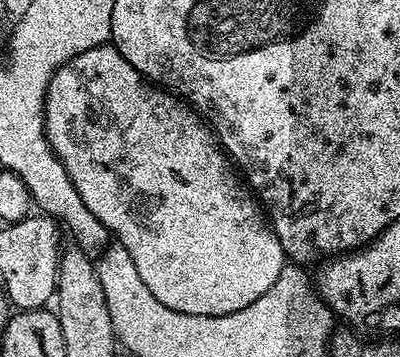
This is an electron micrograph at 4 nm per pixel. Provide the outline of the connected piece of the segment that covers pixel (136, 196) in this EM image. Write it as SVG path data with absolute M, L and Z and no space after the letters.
M107 43L100 47L92 47L88 51L76 55L71 61L64 63L54 72L50 80L50 86L46 89L46 111L44 116L46 119L46 138L48 143L52 147L52 151L60 159L60 163L64 163L64 171L68 171L76 191L80 191L80 199L84 199L84 207L88 207L88 211L92 211L92 215L96 215L96 219L100 219L100 223L104 223L104 227L112 235L113 240L117 244L123 245L128 251L128 255L132 255L132 263L136 267L140 279L144 279L144 287L148 287L148 291L152 291L152 295L156 295L156 299L160 299L160 303L164 303L164 307L172 307L172 311L180 311L184 315L212 315L213 317L216 315L228 315L232 311L241 311L242 308L248 307L248 303L256 303L256 299L260 299L260 295L264 295L264 291L268 291L268 287L272 287L272 283L276 283L280 271L288 263L286 252L282 250L280 239L274 234L273 224L268 220L263 206L259 204L255 194L243 184L239 174L232 168L227 154L222 146L218 144L217 137L214 136L213 129L206 124L205 120L195 110L190 108L189 104L183 103L173 92L163 91L161 88L155 87L151 82L145 80L141 73L135 71L132 63L128 63L128 59L124 59L124 55L120 55L120 51L115 49L113 44Z

